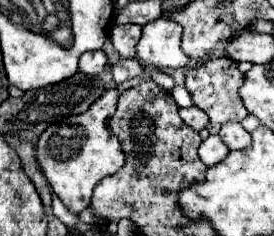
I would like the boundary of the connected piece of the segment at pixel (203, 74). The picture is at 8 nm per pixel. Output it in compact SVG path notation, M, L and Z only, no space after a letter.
M211 58L185 72L185 88L189 90L193 104L201 108L213 124L241 122L243 118L247 118L249 112L237 94L239 84L243 84L243 74L237 70L237 64L227 58Z

